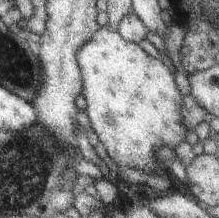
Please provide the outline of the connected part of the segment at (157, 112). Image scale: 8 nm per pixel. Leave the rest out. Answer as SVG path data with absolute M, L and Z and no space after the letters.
M108 25L100 28L79 50L86 112L100 138L100 147L119 164L152 175L167 174L165 162L161 162L159 156L161 146L175 148L187 136L187 128L181 120L184 97L177 90L165 59L146 54L141 44L128 41Z

